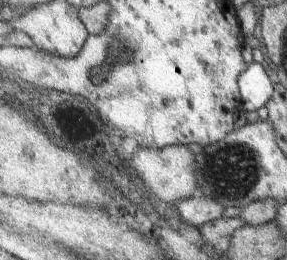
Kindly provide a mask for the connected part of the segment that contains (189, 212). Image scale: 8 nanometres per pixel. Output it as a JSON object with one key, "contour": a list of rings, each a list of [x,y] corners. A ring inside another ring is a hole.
{"contour":[[[200,194],[181,200],[177,206],[180,220],[194,227],[222,218],[224,209],[212,195]]]}

